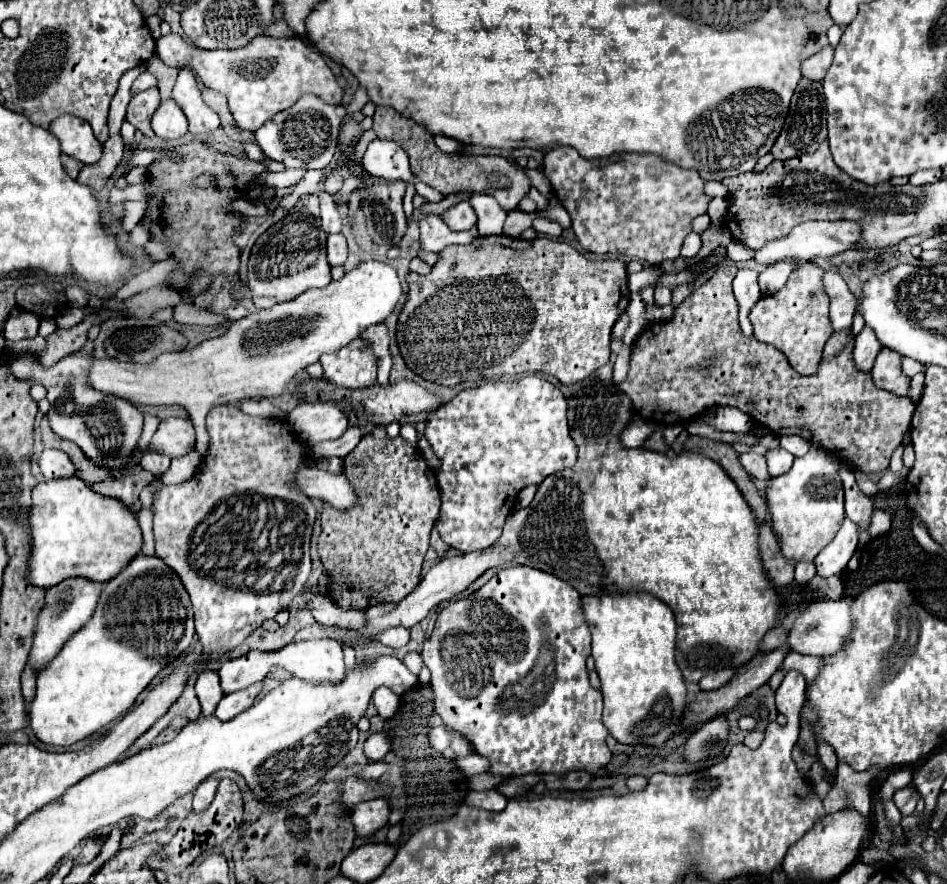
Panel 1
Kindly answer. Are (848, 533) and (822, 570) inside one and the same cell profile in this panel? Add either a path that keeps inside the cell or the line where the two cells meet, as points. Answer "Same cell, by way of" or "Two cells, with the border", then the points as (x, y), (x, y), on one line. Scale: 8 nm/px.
Same cell, by way of (833, 552)

